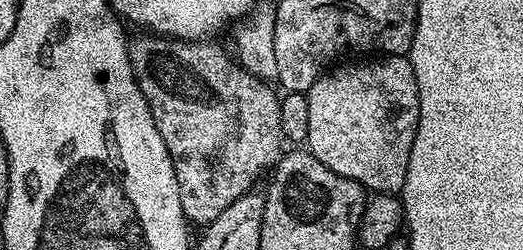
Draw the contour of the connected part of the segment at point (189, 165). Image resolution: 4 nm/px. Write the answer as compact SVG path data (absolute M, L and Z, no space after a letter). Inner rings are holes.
M163 35L147 36L131 42L132 70L154 115L154 123L172 156L184 216L193 226L203 227L218 219L218 215L222 215L222 211L226 211L234 199L242 199L242 195L253 192L255 185L252 184L280 160L281 98L269 82L252 76L233 60L230 53L228 58L227 51L220 45Z

